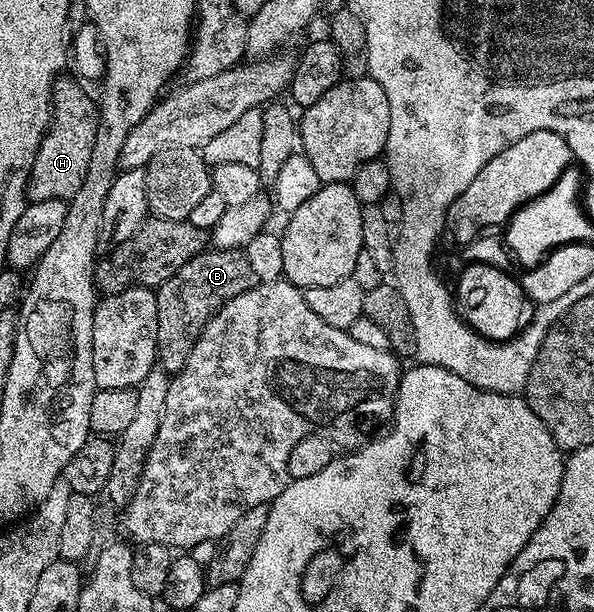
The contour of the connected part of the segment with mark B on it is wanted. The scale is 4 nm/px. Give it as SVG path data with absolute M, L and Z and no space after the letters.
M215 248L198 253L186 266L182 266L166 282L155 289L158 302L158 338L156 359L159 367L175 374L186 366L190 350L198 342L202 330L212 315L230 298L238 298L257 284L256 275L248 261L247 251L239 248Z

